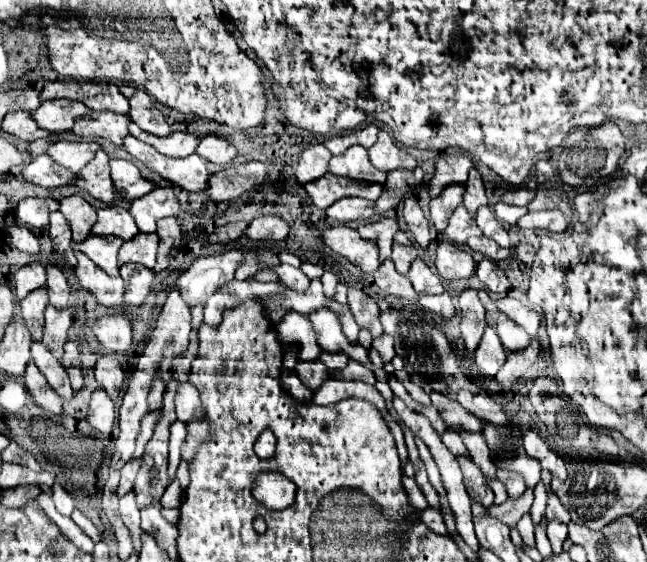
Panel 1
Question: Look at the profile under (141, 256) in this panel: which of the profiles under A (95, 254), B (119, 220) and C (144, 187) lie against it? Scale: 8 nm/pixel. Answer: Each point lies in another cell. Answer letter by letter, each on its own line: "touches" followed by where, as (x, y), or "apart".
A: touches (118, 252)
B: touches (132, 237)
C: apart

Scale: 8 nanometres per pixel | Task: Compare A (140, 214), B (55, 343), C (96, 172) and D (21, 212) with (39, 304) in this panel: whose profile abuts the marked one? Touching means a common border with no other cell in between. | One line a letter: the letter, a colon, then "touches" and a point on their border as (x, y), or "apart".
A: apart
B: touches (44, 322)
C: apart
D: apart

